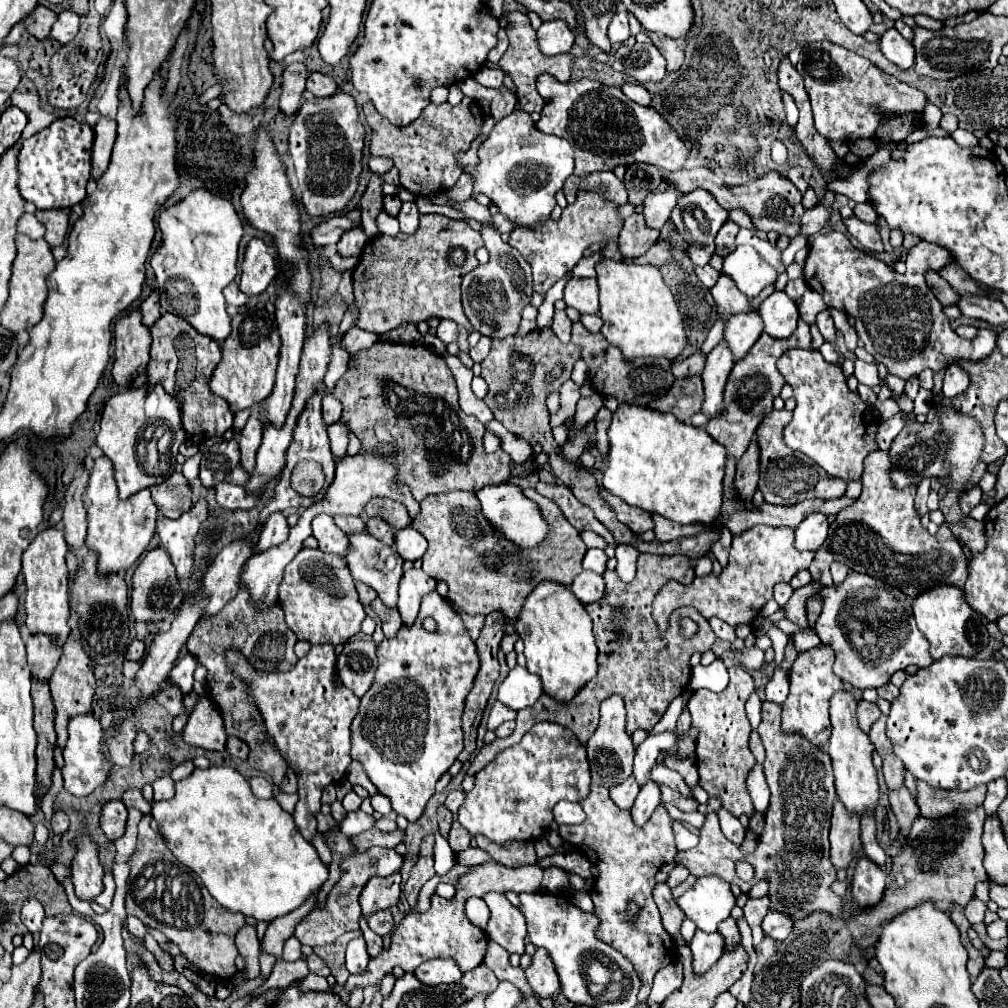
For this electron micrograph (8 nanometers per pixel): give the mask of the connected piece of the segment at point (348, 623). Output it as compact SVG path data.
M302 549L296 559L290 561L280 583L278 603L284 609L286 623L296 637L308 641L310 645L344 645L360 631L360 623L366 619L346 559L318 549Z

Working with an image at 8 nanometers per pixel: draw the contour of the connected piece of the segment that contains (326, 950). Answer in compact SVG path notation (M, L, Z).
M350 931L350 933L342 935L338 941L334 941L332 945L314 947L314 953L320 955L320 957L326 961L326 965L330 967L330 971L332 971L332 975L336 977L336 983L338 983L338 985L344 985L346 979L350 977L350 973L348 973L346 967L344 967L344 951L346 951L346 943L348 943L350 939L354 939L354 937L358 937L358 935L360 935L360 931Z

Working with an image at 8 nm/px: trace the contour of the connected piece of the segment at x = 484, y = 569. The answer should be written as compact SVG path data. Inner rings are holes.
M524 489L524 495L540 505L544 519L550 525L548 537L528 551L512 549L508 541L498 541L492 535L490 525L480 511L478 497L472 491L428 495L420 503L420 513L414 517L412 525L428 541L428 551L422 557L422 569L436 581L446 581L450 587L448 599L468 615L488 615L498 609L506 615L518 615L526 595L540 581L552 579L570 585L582 571L586 545L582 543L578 529L568 523L552 499L538 495L534 489Z

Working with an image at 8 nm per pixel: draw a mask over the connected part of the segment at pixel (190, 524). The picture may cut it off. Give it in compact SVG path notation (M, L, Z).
M200 499L190 511L186 511L186 515L178 519L168 517L158 519L156 535L176 567L178 581L190 579L194 571L196 535L206 519L208 519L208 503L204 499Z

